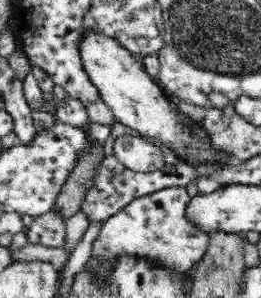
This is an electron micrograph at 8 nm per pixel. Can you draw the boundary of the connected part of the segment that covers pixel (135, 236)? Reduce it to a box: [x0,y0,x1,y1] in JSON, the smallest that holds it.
[87,187,210,273]

